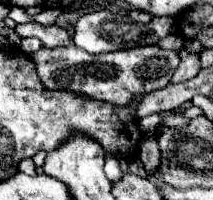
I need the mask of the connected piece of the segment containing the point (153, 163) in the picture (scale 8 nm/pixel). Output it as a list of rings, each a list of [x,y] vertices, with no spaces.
[[[154,136],[152,138],[146,138],[140,144],[140,148],[138,148],[138,160],[144,164],[148,176],[154,170],[158,170],[158,166],[160,166],[160,148],[158,148],[158,142],[156,142]]]

